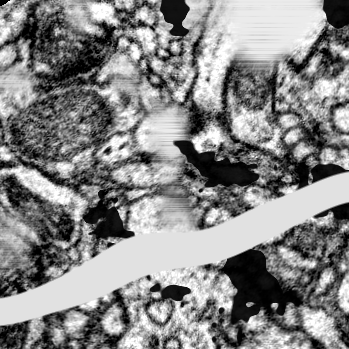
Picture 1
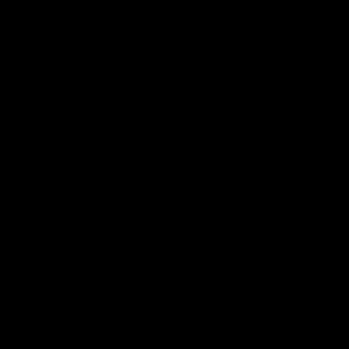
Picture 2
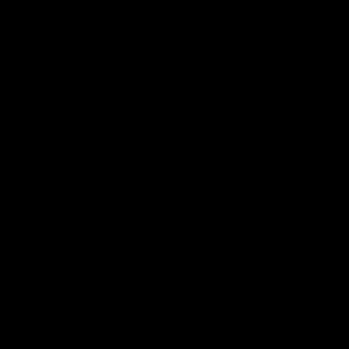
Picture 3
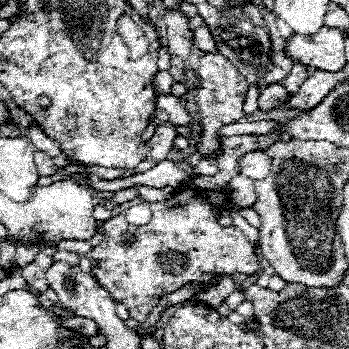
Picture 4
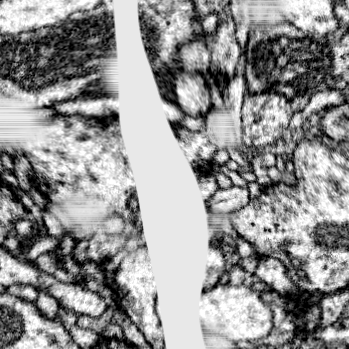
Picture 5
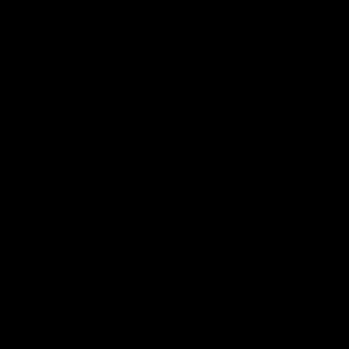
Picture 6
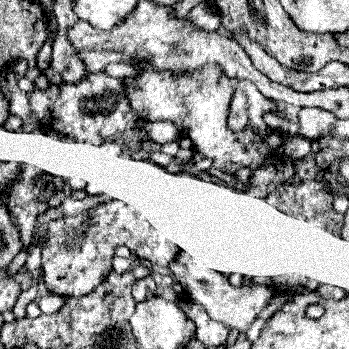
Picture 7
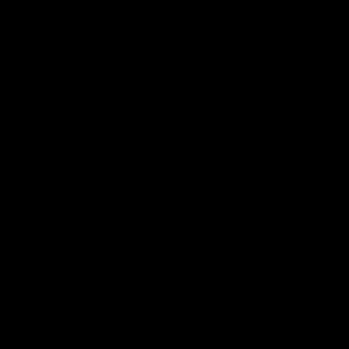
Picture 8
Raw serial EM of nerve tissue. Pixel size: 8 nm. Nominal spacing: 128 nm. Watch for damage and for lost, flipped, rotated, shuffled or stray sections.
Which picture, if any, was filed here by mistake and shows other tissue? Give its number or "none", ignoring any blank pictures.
none

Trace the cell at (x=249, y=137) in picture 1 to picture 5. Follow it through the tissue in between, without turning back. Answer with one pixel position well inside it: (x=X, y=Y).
(x=37, y=70)

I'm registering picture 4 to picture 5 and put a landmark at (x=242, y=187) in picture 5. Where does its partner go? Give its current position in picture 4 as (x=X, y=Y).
(x=157, y=150)

